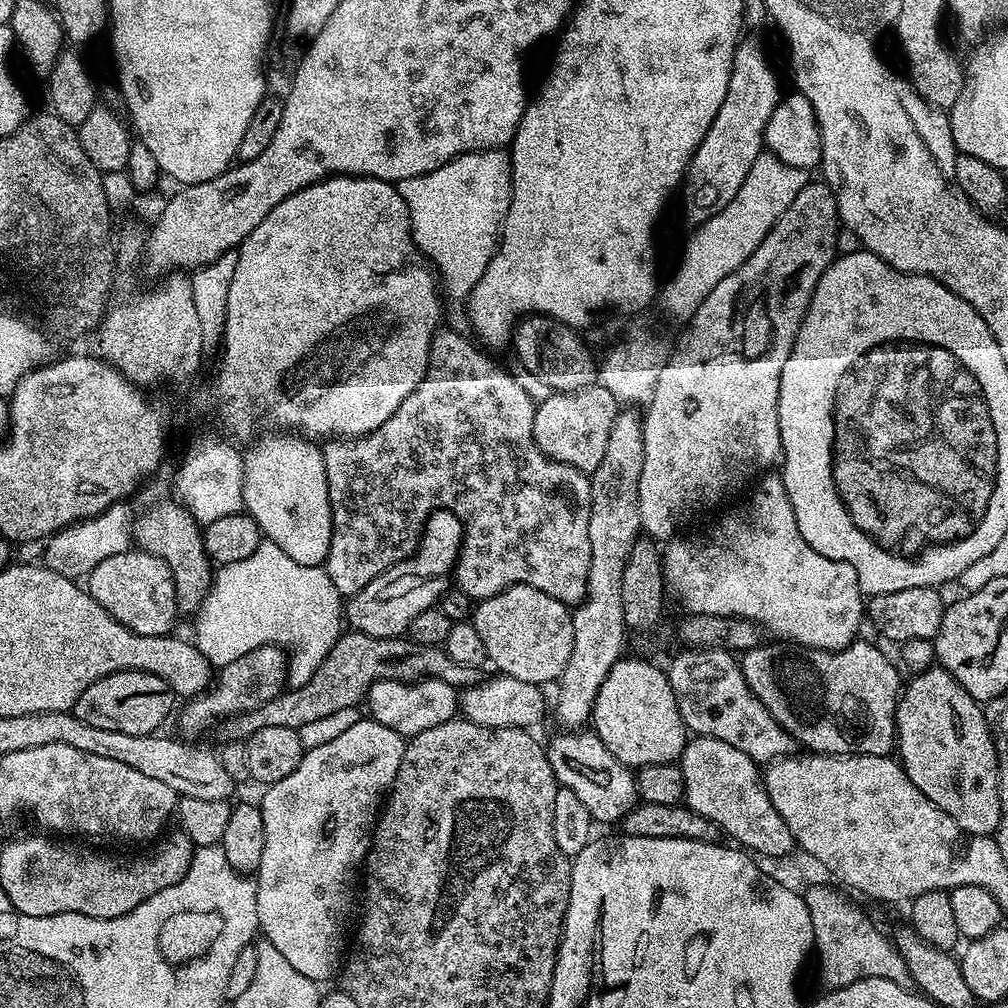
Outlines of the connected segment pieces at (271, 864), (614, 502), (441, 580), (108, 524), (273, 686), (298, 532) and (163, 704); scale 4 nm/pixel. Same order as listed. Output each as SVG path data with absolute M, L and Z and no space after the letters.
M361 718L354 726L350 726L350 730L346 730L339 738L334 738L334 742L326 742L326 746L307 749L302 762L298 762L298 770L294 770L294 774L286 774L286 778L282 778L282 782L267 785L263 789L264 797L258 800L258 807L262 814L262 826L266 830L266 850L262 850L260 871L255 877L259 931L262 933L263 939L271 942L289 960L290 966L294 966L294 970L299 970L300 973L306 974L306 978L325 982L324 980L330 979L335 972L337 975L338 969L341 967L342 952L340 956L339 948L344 936L340 933L340 923L351 914L352 899L355 896L357 899L357 869L363 865L364 859L368 857L368 850L372 847L372 829L376 827L378 809L392 787L394 778L398 774L398 766L402 766L405 743L405 737L399 736L394 730L390 730L386 726L382 726L377 720Z
M636 410L617 411L610 426L610 438L606 442L606 454L598 470L590 473L592 481L592 505L590 506L590 574L588 592L572 612L574 626L574 650L570 650L570 662L561 674L556 692L556 720L564 730L580 730L591 721L594 698L606 682L606 674L625 655L624 615L622 614L622 570L626 570L626 558L633 543L641 535L640 511L638 510L638 478L642 478L642 454L644 453L644 421Z
M445 508L429 512L416 551L378 574L378 578L371 580L358 594L347 597L347 627L353 632L361 632L374 638L403 637L410 622L414 622L414 618L418 618L422 610L433 607L449 591L456 560L460 556L461 539L462 525L453 512Z
M124 502L112 504L102 514L81 520L49 537L44 544L46 546L44 557L42 557L44 566L64 577L80 580L87 577L99 562L104 562L106 558L113 557L114 554L129 551L132 544L134 512L131 512L126 505L127 503Z
M274 644L258 646L250 654L242 654L234 662L223 665L214 683L199 696L193 696L180 712L180 728L188 738L198 738L208 724L223 722L229 716L240 716L279 696L288 678L288 659L285 649Z
M272 430L253 439L247 445L248 452L243 453L244 512L260 527L267 543L278 545L302 566L323 565L332 533L324 453L312 444L299 434Z
M115 672L106 678L98 678L78 698L74 715L86 726L98 726L98 730L118 730L118 734L153 735L156 728L172 712L172 689L154 674L145 672Z

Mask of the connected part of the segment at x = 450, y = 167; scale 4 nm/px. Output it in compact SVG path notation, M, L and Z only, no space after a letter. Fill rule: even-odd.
M491 148L481 152L464 152L458 158L430 170L418 178L399 181L402 202L406 202L408 217L412 223L412 240L416 243L424 259L438 273L442 285L442 312L446 324L453 332L461 334L469 331L466 305L468 296L478 286L486 266L492 261L500 243L500 233L512 197L512 157L504 148Z

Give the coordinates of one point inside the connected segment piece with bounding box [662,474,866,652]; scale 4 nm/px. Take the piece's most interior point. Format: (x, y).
(752, 562)

